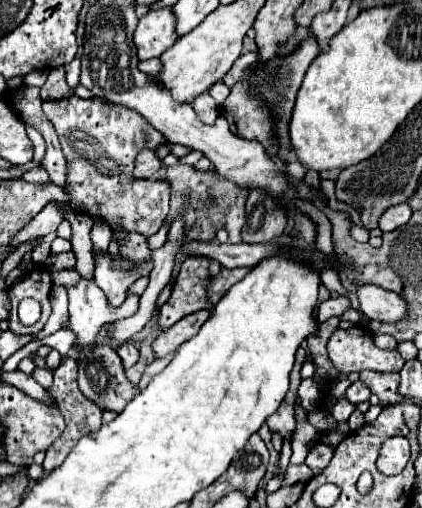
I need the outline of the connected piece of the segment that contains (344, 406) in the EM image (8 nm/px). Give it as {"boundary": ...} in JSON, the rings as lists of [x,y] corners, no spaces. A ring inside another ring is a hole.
{"boundary":[[[338,398],[336,404],[334,404],[334,408],[332,408],[332,416],[338,422],[346,422],[354,410],[356,410],[356,406],[352,402],[348,402],[346,398]]]}

